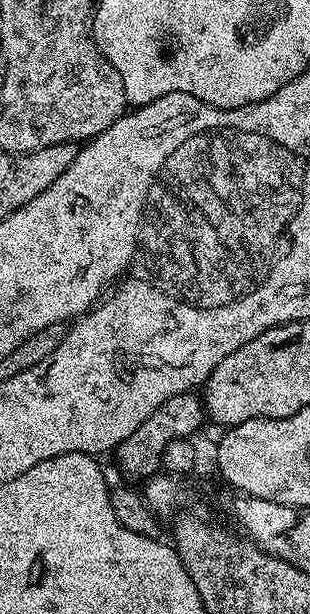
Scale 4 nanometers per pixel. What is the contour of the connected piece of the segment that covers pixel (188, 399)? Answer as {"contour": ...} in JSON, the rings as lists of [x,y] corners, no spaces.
{"contour":[[[196,393],[171,396],[171,400],[159,404],[159,408],[155,408],[155,412],[151,412],[151,416],[147,416],[147,420],[139,424],[139,428],[135,428],[135,432],[131,432],[127,440],[118,444],[115,457],[121,465],[122,472],[129,478],[141,478],[140,480],[154,477],[161,470],[163,448],[167,448],[167,444],[171,444],[171,440],[176,438],[196,435],[195,432],[200,428],[201,421],[206,421],[206,418],[204,401]]]}

